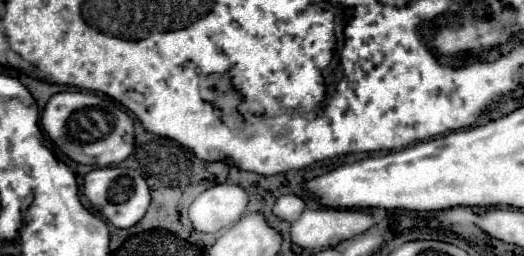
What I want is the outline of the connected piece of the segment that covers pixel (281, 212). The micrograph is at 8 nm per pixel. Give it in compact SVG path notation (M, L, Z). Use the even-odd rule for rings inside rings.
M287 194L287 196L279 196L277 202L275 202L275 208L273 212L283 218L283 220L297 220L297 216L301 216L301 212L305 210L305 202L301 196L295 196L295 194Z

